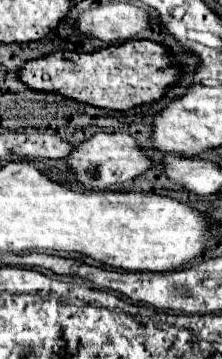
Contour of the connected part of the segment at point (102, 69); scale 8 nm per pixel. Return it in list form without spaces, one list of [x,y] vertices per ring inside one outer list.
[[[125,41],[93,53],[55,51],[27,61],[17,71],[17,77],[33,91],[57,93],[65,99],[101,109],[127,111],[137,105],[153,103],[165,95],[181,75],[181,69],[171,65],[171,55],[163,45],[153,41]]]

